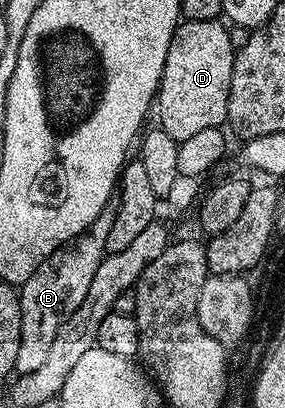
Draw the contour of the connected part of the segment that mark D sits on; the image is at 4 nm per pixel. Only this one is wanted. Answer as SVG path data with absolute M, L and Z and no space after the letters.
M222 19L206 20L205 22L197 22L196 20L183 20L179 27L176 28L173 38L169 42L169 54L165 54L165 70L159 79L159 94L157 97L157 112L159 108L158 127L165 130L165 134L169 134L169 138L180 141L190 138L192 134L197 134L201 130L209 130L210 128L218 128L227 119L227 107L229 106L229 82L233 78L233 62L237 51L236 45L231 45L231 36L227 33L228 25Z

